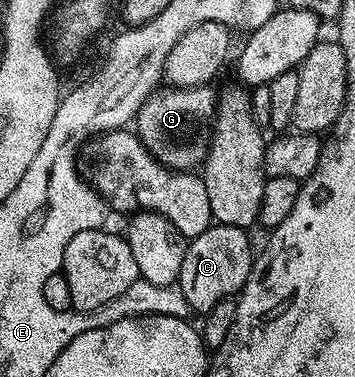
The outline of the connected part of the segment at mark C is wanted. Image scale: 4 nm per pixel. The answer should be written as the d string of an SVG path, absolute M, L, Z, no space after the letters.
M212 223L211 227L205 230L205 234L190 237L185 250L185 262L181 262L181 274L177 286L185 294L185 302L189 302L192 313L209 313L213 310L213 306L217 306L217 302L238 297L239 293L243 291L245 282L251 273L253 259L253 248L251 252L251 240L247 235L249 235L248 229Z

